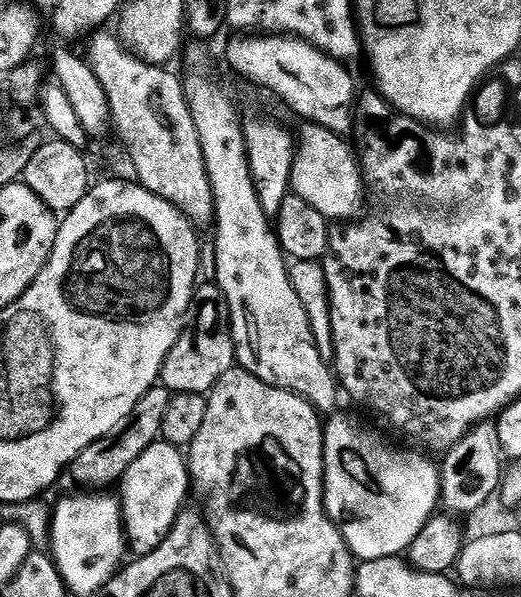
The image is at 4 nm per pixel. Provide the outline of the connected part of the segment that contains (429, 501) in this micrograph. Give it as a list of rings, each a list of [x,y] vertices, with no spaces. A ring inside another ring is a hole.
[[[338,412],[328,418],[325,434],[325,512],[333,520],[358,562],[378,561],[406,552],[409,544],[423,531],[429,518],[438,512],[441,498],[442,474],[421,453],[408,453],[393,445],[377,441],[361,421]]]

